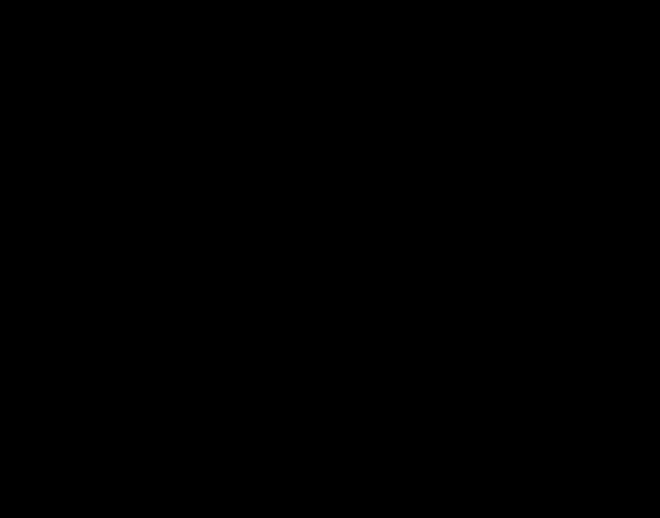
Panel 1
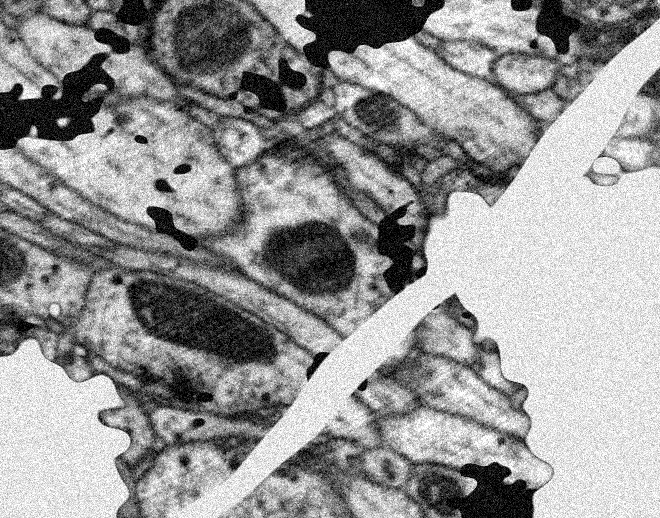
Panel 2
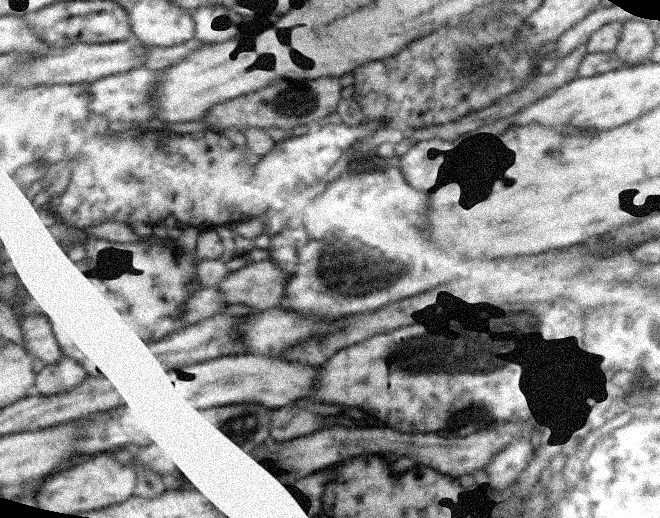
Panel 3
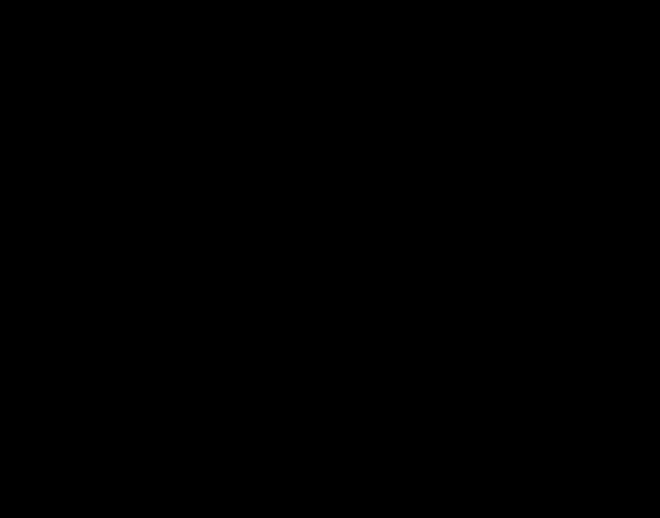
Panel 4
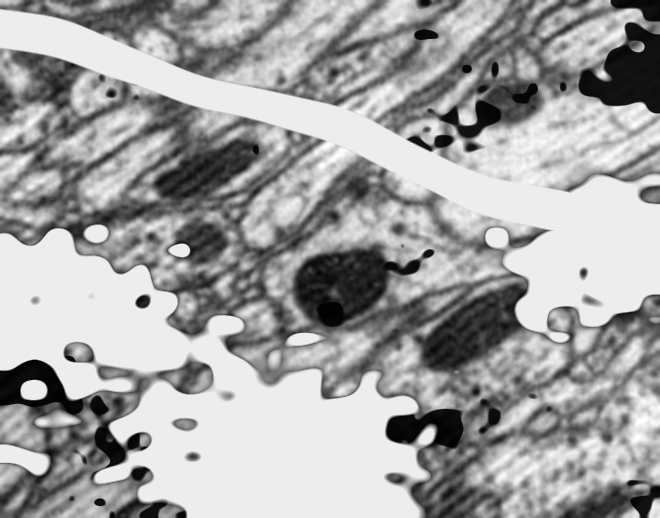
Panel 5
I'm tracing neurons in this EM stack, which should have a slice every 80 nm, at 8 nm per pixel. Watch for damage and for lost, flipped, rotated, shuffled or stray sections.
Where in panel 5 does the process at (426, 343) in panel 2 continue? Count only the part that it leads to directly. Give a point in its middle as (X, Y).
(258, 320)

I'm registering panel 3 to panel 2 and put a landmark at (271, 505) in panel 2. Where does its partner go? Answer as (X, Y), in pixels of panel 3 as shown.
(371, 495)

